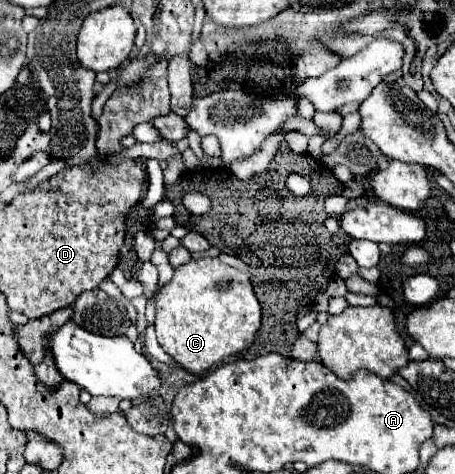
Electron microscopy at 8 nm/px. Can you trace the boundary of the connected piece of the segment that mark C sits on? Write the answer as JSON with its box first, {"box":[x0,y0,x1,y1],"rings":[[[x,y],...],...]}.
{"box":[155,257,261,373],"rings":[[[211,257],[181,265],[157,295],[155,309],[159,345],[189,373],[203,373],[225,357],[241,353],[261,327],[261,305],[249,275]]]}

